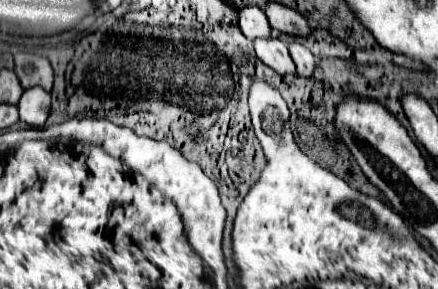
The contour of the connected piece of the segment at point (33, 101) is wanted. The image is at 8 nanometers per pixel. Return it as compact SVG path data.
M42 87L24 89L18 101L18 111L24 123L32 127L42 127L50 111L50 93L46 93Z

